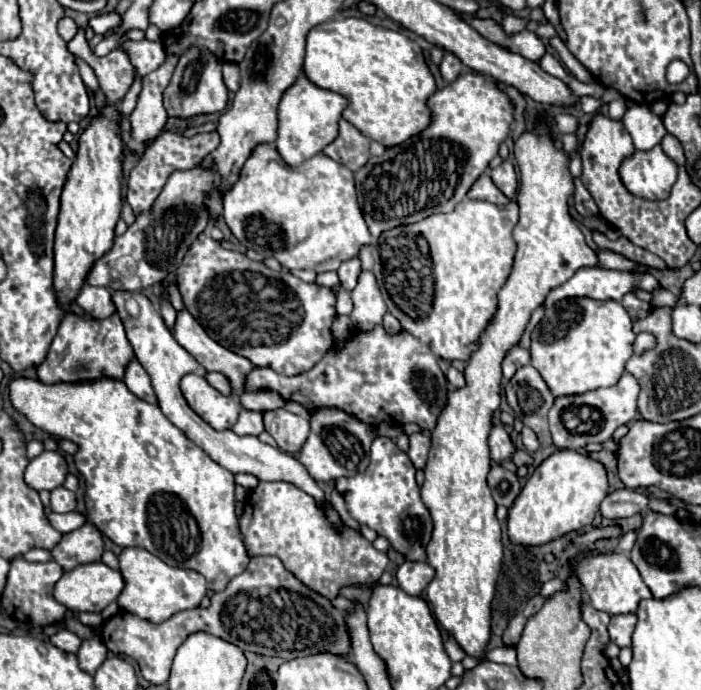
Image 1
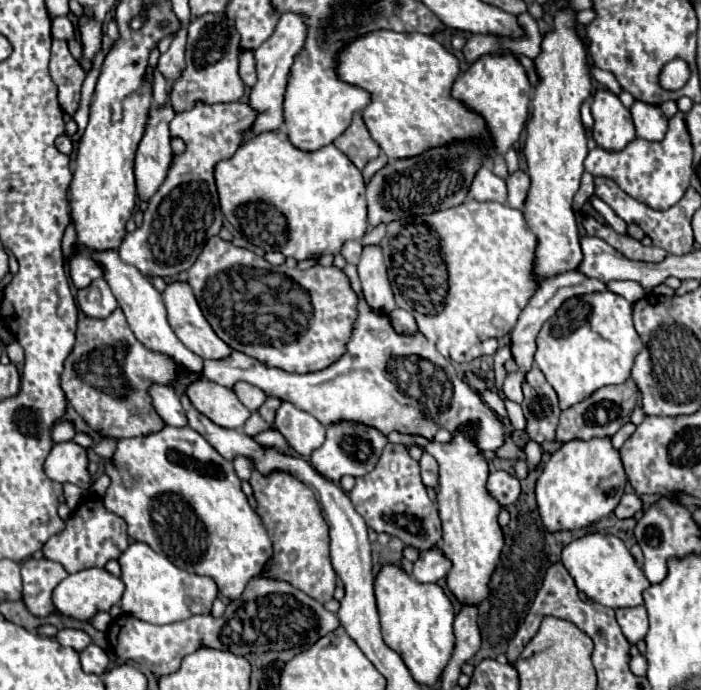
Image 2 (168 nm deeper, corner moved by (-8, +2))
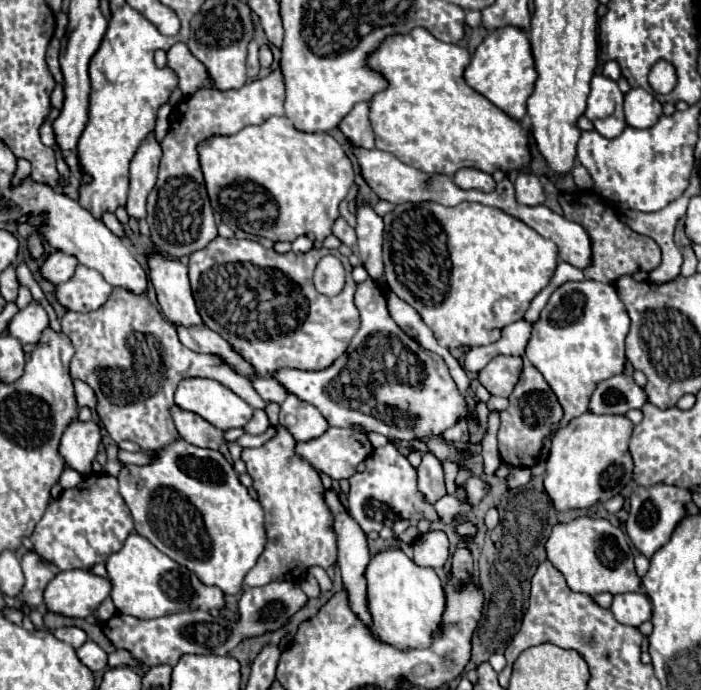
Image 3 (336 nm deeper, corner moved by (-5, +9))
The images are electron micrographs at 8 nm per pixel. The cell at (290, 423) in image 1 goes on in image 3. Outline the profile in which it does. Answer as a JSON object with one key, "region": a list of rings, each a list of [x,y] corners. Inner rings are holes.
{"region":[[[289,394],[281,404],[279,424],[283,424],[283,428],[287,428],[297,442],[313,440],[329,428],[327,420],[315,406],[301,402],[293,394]]]}

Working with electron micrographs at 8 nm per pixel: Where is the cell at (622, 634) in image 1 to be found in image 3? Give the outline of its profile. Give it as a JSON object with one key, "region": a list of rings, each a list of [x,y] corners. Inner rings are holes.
{"region":[[[643,592],[619,594],[613,598],[611,612],[617,622],[637,628],[651,618],[651,602]]]}

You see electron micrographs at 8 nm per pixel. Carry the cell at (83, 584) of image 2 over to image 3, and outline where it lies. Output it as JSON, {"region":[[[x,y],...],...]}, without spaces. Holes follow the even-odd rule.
{"region":[[[65,570],[47,584],[45,606],[63,616],[87,618],[95,614],[109,592],[109,578],[101,578],[91,570]]]}

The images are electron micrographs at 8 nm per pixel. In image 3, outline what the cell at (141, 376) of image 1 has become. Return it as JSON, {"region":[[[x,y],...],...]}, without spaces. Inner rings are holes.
{"region":[[[177,404],[171,408],[171,418],[177,426],[177,432],[191,442],[193,446],[201,448],[219,448],[223,442],[223,432],[215,428],[213,424],[207,424],[201,416],[195,416],[195,412],[183,412]]]}

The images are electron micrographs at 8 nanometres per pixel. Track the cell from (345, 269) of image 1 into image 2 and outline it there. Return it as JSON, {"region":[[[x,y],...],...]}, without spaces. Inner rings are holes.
{"region":[[[346,241],[340,249],[340,253],[344,255],[344,259],[352,265],[358,265],[358,259],[360,259],[360,253],[362,253],[362,243],[360,241]]]}

